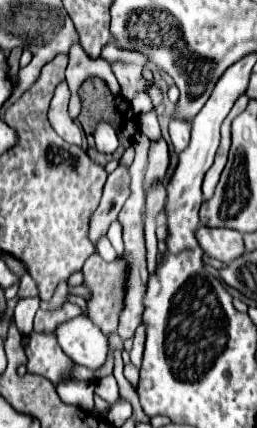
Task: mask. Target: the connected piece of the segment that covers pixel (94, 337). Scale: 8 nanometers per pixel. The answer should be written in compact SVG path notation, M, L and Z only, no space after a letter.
M85 315L59 323L55 327L55 337L61 349L77 365L97 369L107 359L107 339L103 337L101 329Z

